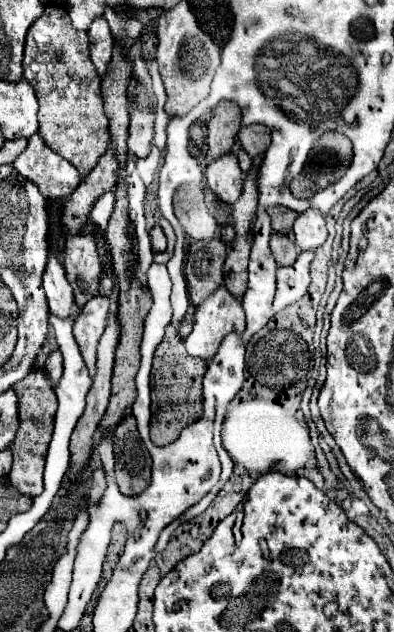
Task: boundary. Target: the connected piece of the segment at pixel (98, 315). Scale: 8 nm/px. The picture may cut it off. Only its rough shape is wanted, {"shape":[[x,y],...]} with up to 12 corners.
{"shape":[[94,296],[74,322],[90,376],[110,314],[110,298]]}

